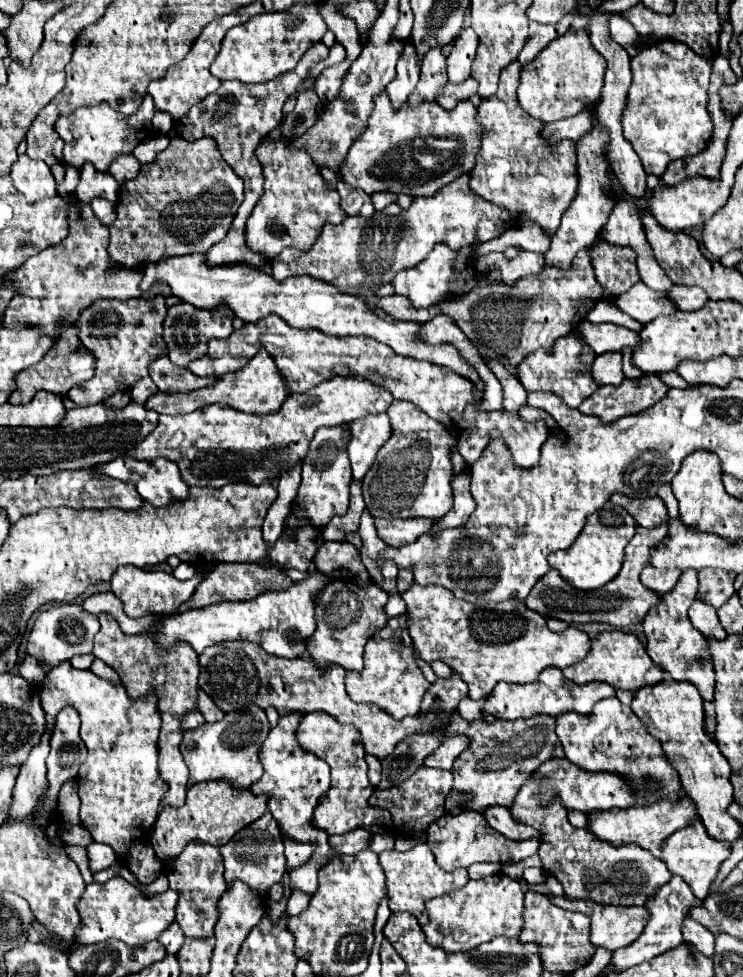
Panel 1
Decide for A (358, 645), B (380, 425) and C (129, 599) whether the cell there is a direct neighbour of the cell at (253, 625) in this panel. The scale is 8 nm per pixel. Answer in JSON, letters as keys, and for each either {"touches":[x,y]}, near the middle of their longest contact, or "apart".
{"A":{"touches":[316,613]},"B":"apart","C":{"touches":[125,612]}}

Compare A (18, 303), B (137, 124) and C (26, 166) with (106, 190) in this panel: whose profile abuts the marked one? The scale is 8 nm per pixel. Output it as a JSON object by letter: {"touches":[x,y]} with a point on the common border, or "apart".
{"A":{"touches":[75,188]},"B":{"touches":[94,166]},"C":"apart"}

